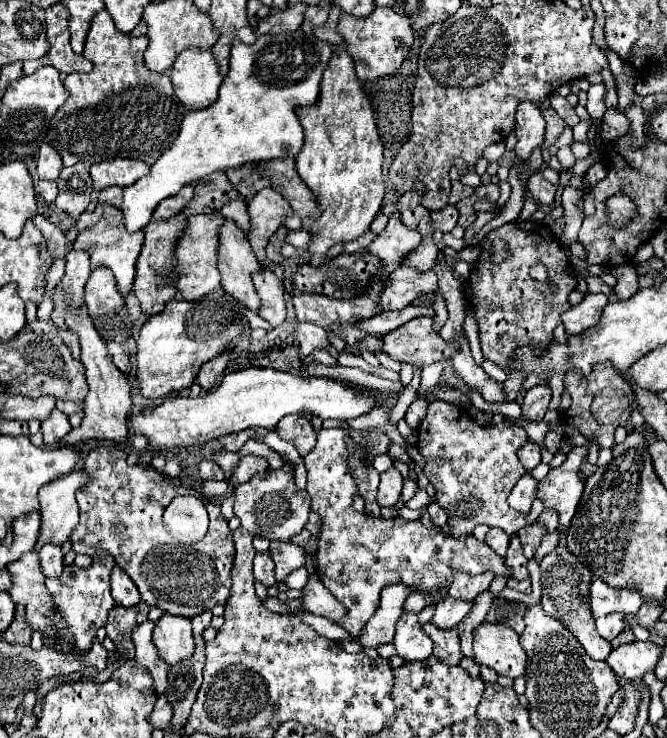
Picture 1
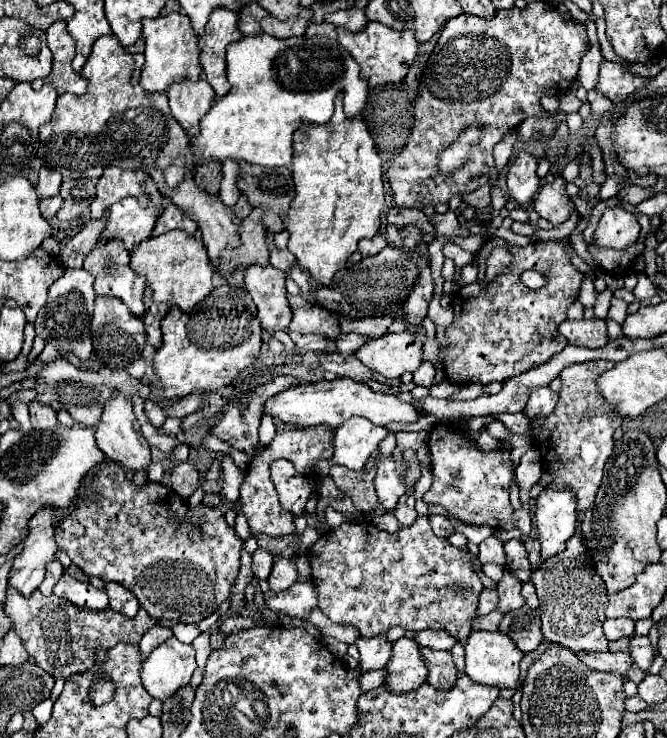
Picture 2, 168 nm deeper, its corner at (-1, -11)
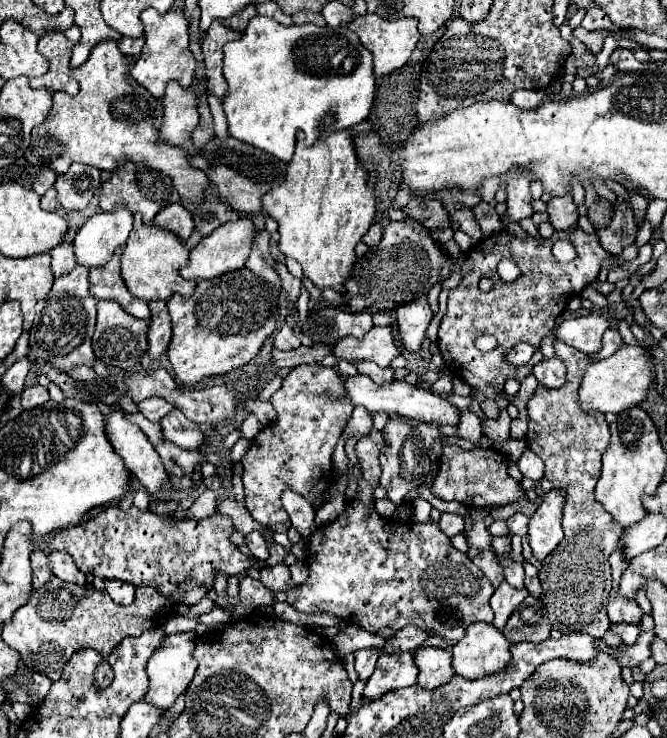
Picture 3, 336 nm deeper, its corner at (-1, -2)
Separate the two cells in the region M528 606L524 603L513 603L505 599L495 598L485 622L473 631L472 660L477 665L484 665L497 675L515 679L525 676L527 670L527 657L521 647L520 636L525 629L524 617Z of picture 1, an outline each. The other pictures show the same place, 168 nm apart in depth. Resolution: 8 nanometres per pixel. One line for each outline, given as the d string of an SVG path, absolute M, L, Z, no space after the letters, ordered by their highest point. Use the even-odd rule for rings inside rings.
M495 598L485 622L507 625L521 636L525 629L524 617L526 617L527 611L528 606L524 603L513 603L513 601Z
M483 622L474 629L472 660L510 679L525 676L527 670L527 657L520 644L520 635L499 623Z

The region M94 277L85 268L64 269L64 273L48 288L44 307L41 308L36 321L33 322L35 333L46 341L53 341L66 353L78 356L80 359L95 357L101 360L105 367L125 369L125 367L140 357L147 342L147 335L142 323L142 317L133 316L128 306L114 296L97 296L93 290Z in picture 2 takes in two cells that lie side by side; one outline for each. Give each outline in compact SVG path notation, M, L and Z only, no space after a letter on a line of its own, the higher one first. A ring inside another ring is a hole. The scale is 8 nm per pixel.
M85 268L64 269L56 283L48 288L46 303L33 322L36 334L43 336L46 341L53 341L60 349L80 359L88 359L93 353L90 326L97 297L93 284L94 277Z
M97 296L90 333L93 344L92 356L101 360L105 367L125 369L125 367L140 357L147 342L147 335L142 323L142 317L133 316L128 306L114 296Z

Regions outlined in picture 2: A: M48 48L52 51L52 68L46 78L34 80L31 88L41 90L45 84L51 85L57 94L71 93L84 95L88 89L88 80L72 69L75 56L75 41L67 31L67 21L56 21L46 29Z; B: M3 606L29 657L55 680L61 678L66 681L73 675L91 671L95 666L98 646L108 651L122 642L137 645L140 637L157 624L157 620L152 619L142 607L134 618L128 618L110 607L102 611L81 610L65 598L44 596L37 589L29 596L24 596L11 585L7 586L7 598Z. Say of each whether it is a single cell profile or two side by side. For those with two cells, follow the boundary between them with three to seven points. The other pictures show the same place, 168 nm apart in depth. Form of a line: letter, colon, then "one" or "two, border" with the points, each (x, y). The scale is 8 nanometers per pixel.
A: one
B: one

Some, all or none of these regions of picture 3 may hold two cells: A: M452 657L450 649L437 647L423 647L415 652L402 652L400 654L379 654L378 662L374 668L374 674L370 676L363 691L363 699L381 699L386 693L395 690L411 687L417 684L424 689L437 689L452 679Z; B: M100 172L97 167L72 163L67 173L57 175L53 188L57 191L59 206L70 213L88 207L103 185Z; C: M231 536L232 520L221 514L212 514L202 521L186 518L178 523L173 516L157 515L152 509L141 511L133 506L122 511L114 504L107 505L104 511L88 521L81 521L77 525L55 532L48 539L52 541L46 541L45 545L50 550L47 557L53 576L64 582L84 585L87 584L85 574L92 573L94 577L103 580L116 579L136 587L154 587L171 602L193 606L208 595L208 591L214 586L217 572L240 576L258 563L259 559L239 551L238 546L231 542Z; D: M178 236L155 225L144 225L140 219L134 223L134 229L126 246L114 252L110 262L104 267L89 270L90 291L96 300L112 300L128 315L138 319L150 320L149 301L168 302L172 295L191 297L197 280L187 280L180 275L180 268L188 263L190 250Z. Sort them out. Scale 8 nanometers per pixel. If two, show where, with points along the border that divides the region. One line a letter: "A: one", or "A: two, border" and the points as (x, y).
A: two, border (414, 653), (412, 655), (418, 671), (416, 683)
B: one
C: two, border (50, 552), (66, 552), (85, 573)
D: two, border (121, 249), (121, 279), (135, 296), (147, 302)

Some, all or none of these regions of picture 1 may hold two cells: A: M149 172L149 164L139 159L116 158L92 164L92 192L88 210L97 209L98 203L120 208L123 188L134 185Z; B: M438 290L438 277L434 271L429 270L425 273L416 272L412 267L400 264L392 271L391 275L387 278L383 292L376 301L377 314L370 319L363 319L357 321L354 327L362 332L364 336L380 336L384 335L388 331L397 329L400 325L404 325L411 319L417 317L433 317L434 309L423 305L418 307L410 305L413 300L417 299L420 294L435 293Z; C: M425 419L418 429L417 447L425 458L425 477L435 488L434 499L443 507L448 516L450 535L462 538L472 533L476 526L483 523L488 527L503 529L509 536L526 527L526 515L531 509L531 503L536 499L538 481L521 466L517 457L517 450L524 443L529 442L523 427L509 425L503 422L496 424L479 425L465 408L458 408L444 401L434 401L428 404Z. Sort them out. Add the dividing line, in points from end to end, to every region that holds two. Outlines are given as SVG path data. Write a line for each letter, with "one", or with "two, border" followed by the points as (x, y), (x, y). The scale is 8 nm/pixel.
A: two, border (122, 188), (117, 185), (106, 187), (98, 195), (98, 202)
B: two, border (409, 305), (400, 309), (377, 312)
C: two, border (525, 474), (510, 490), (507, 502), (517, 511), (526, 514)

